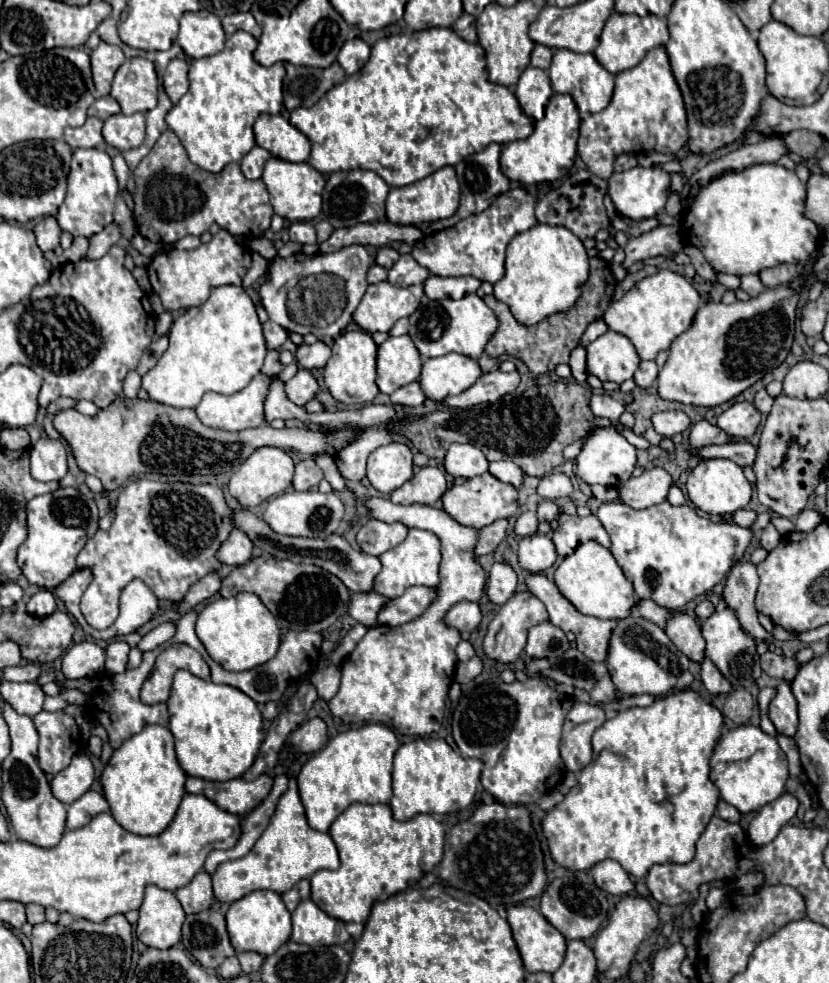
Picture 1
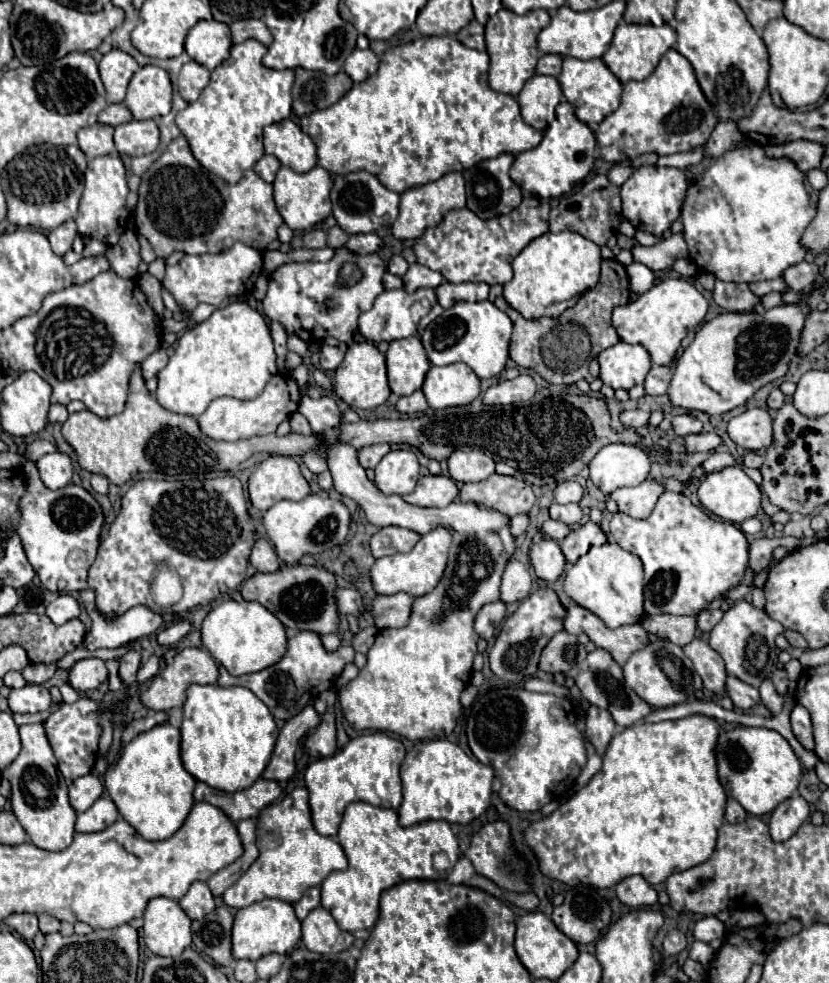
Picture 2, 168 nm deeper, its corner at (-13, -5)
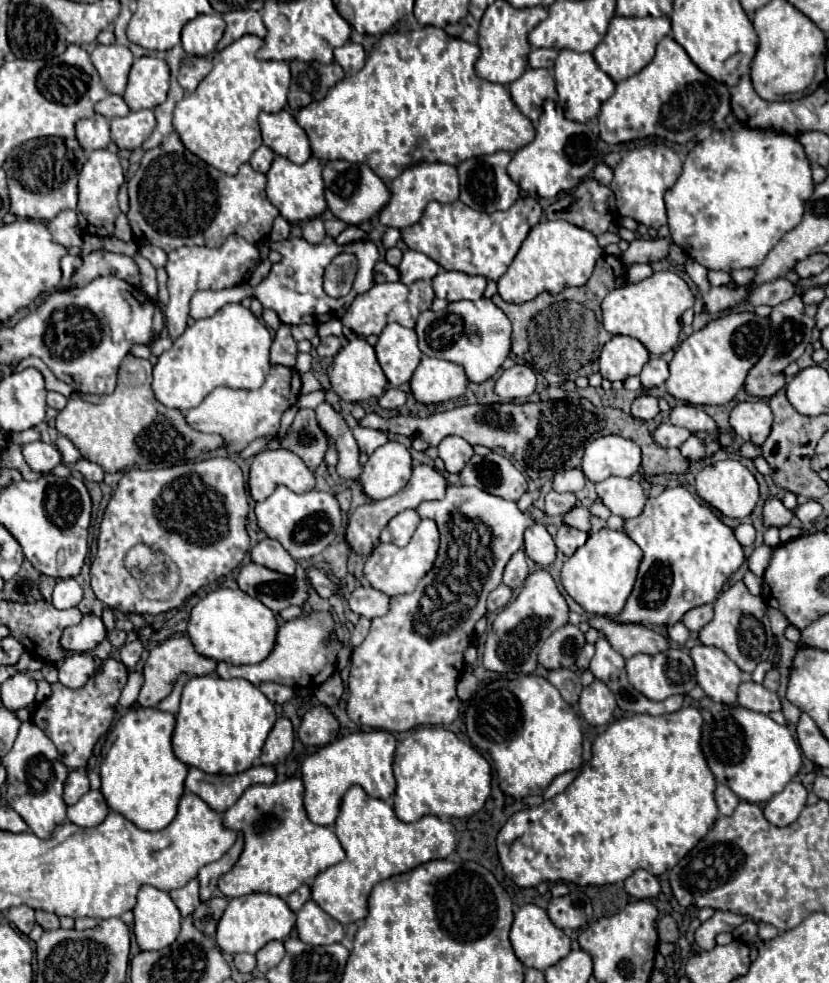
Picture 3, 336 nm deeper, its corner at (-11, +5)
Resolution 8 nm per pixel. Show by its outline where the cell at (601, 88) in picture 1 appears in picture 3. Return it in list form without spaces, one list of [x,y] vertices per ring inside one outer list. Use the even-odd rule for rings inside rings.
[[[571,49],[559,51],[553,75],[555,83],[557,83],[559,103],[565,111],[565,117],[571,121],[585,123],[585,121],[597,117],[601,103],[607,101],[615,93],[615,81],[595,63],[591,53],[577,53]]]

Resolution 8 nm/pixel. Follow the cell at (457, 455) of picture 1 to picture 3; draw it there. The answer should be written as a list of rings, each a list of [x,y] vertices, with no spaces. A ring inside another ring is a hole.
[[[451,435],[439,443],[439,457],[443,459],[445,469],[449,473],[461,473],[463,467],[467,465],[467,459],[471,459],[471,455],[475,455],[473,447],[461,437]]]

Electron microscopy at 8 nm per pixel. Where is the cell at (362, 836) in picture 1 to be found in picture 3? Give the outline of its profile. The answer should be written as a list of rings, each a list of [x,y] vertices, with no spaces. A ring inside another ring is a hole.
[[[351,787],[335,821],[335,835],[339,837],[347,859],[319,873],[311,885],[311,897],[323,911],[327,911],[339,923],[355,923],[367,917],[367,899],[375,883],[411,871],[413,867],[433,861],[447,859],[455,847],[455,827],[441,821],[435,815],[425,815],[415,823],[403,823],[395,817],[393,807],[383,799],[369,797],[361,787]]]

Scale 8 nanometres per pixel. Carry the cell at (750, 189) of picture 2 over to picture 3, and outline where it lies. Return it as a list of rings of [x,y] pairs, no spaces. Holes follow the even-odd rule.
[[[747,127],[741,131],[713,131],[705,141],[689,151],[681,177],[667,191],[665,205],[671,239],[691,259],[699,261],[707,269],[725,273],[745,267],[757,269],[779,239],[801,221],[813,187],[809,161],[795,137]]]

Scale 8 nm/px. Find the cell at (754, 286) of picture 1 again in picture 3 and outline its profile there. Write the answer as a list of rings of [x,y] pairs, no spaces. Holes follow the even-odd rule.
[[[741,269],[741,271],[731,271],[731,279],[739,285],[747,285],[751,283],[755,277],[755,269]]]

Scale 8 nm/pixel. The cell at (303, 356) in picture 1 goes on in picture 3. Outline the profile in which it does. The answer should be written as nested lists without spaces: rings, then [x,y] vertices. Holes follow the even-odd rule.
[[[325,337],[325,339],[321,339],[317,353],[319,353],[319,357],[333,357],[333,355],[337,355],[339,349],[341,349],[341,341],[337,337]]]

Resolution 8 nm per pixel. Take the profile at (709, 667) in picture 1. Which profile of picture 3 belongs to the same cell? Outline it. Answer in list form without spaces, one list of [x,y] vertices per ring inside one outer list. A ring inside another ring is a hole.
[[[747,679],[739,685],[737,689],[737,703],[745,709],[759,711],[759,713],[769,713],[769,711],[779,711],[781,703],[777,693],[771,693],[763,685]]]

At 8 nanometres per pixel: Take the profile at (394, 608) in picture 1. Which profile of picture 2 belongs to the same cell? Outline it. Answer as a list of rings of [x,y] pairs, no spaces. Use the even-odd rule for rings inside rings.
[[[395,593],[395,595],[377,595],[371,601],[369,613],[375,619],[377,629],[387,627],[405,627],[409,621],[413,597],[407,593]]]

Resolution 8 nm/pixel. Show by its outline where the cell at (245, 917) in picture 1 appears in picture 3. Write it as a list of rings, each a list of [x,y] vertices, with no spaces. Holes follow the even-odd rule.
[[[251,893],[229,899],[229,905],[217,925],[217,945],[223,953],[257,953],[269,941],[283,941],[295,925],[295,913],[287,907],[285,899],[271,893]]]

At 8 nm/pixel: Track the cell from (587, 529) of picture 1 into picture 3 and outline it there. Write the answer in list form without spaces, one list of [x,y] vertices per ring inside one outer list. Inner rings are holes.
[[[561,525],[559,531],[557,531],[557,535],[555,535],[555,543],[557,543],[557,549],[563,551],[569,557],[569,555],[573,555],[587,541],[587,537],[589,535],[585,531]]]

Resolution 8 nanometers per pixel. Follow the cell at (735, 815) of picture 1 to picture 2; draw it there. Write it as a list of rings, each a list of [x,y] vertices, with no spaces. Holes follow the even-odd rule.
[[[729,799],[725,805],[725,819],[729,823],[741,823],[745,821],[745,817],[747,817],[747,811],[735,799]]]

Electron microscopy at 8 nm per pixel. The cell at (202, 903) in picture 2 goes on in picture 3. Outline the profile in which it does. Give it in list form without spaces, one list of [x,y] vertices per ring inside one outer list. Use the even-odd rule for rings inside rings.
[[[191,879],[185,887],[175,889],[169,895],[175,901],[175,905],[179,907],[179,911],[181,911],[183,917],[191,915],[201,905],[201,901],[199,901],[199,881],[197,879]]]

